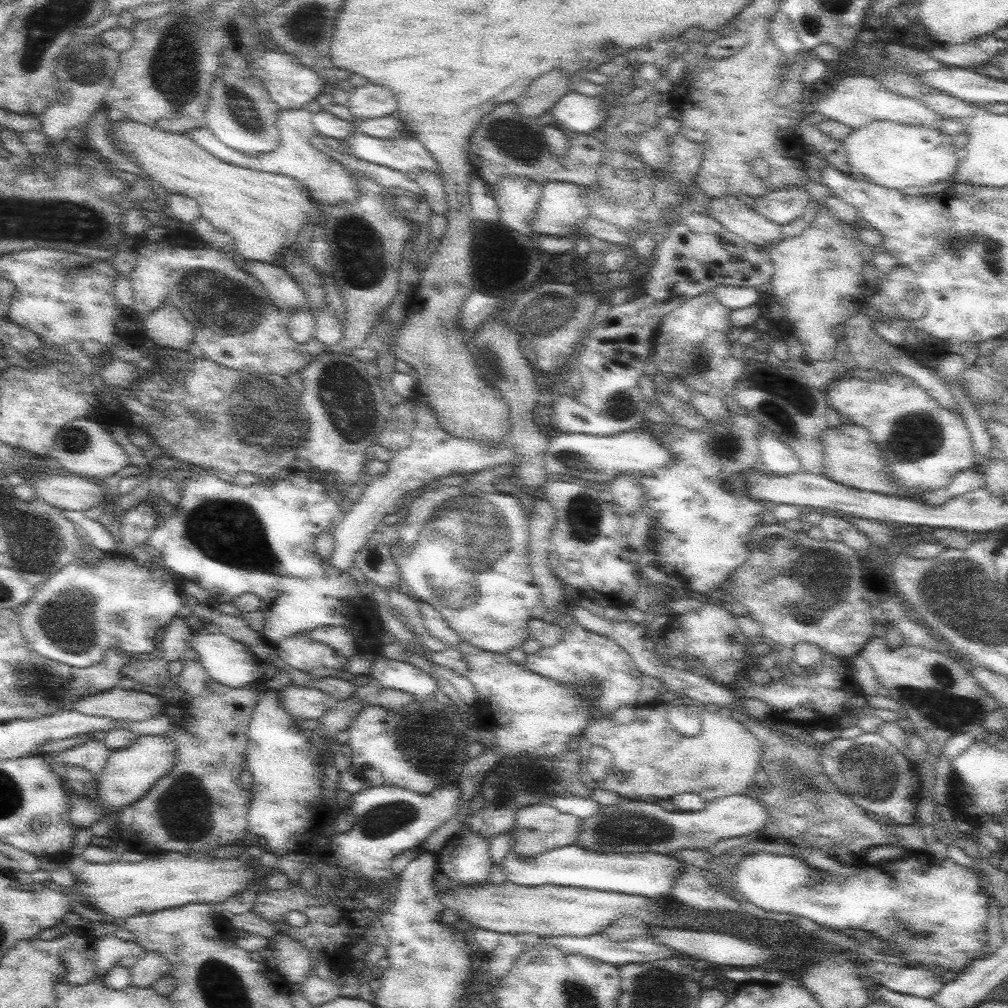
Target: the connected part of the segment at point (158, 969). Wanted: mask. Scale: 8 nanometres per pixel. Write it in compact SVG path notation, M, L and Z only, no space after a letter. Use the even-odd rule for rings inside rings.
M145 951L145 955L138 958L138 962L129 968L131 970L131 986L138 988L152 987L163 976L171 974L171 962L164 954Z

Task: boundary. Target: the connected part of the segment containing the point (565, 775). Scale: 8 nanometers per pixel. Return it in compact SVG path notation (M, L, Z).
M575 745L568 748L560 756L531 756L531 754L525 754L524 756L503 758L497 764L497 767L483 778L480 794L484 795L484 808L469 818L469 828L474 831L474 834L479 834L484 838L496 838L513 828L516 814L526 809L526 806L534 806L534 804L545 803L546 801L551 802L551 798L557 796L590 797L593 790L583 785L580 769L580 753Z

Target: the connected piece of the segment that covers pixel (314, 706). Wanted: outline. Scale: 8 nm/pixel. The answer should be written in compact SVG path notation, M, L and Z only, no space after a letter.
M295 683L278 692L282 706L299 723L303 720L320 720L333 702L331 694L311 685L301 686Z

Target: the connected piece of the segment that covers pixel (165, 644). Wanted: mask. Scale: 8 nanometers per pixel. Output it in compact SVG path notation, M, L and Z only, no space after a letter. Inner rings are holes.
M174 618L163 629L159 637L160 655L166 662L182 660L188 650L192 649L191 640L193 632L183 618Z

